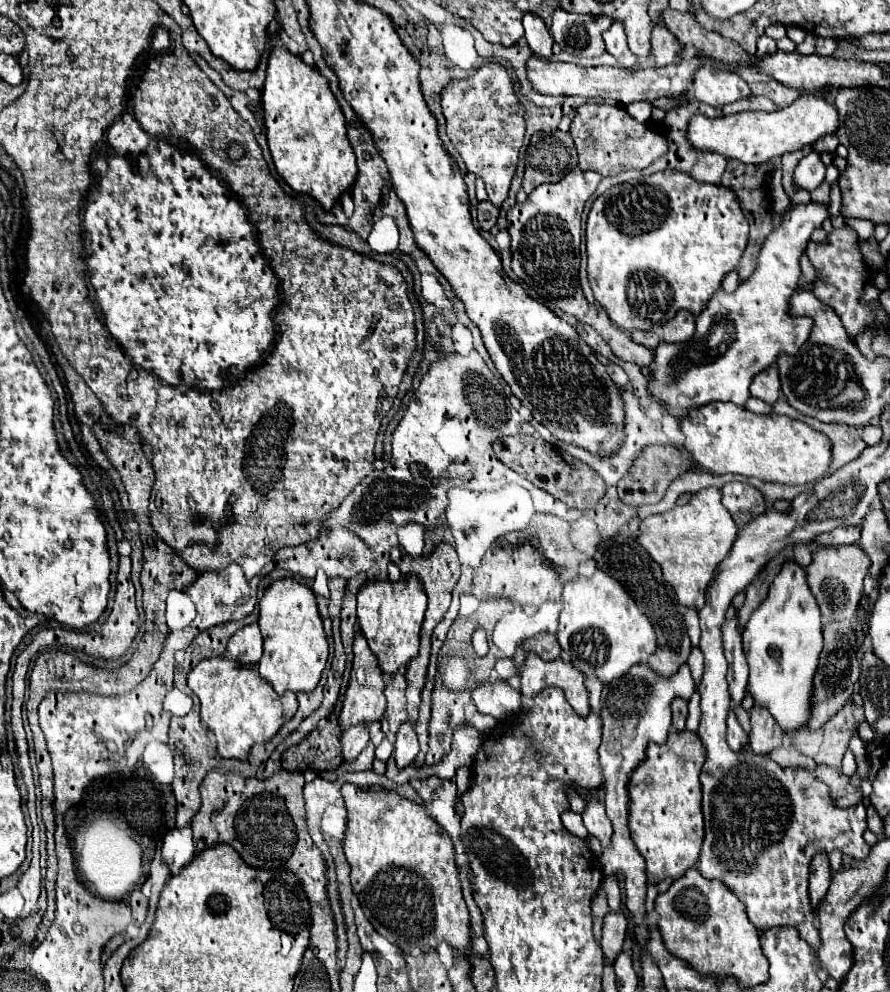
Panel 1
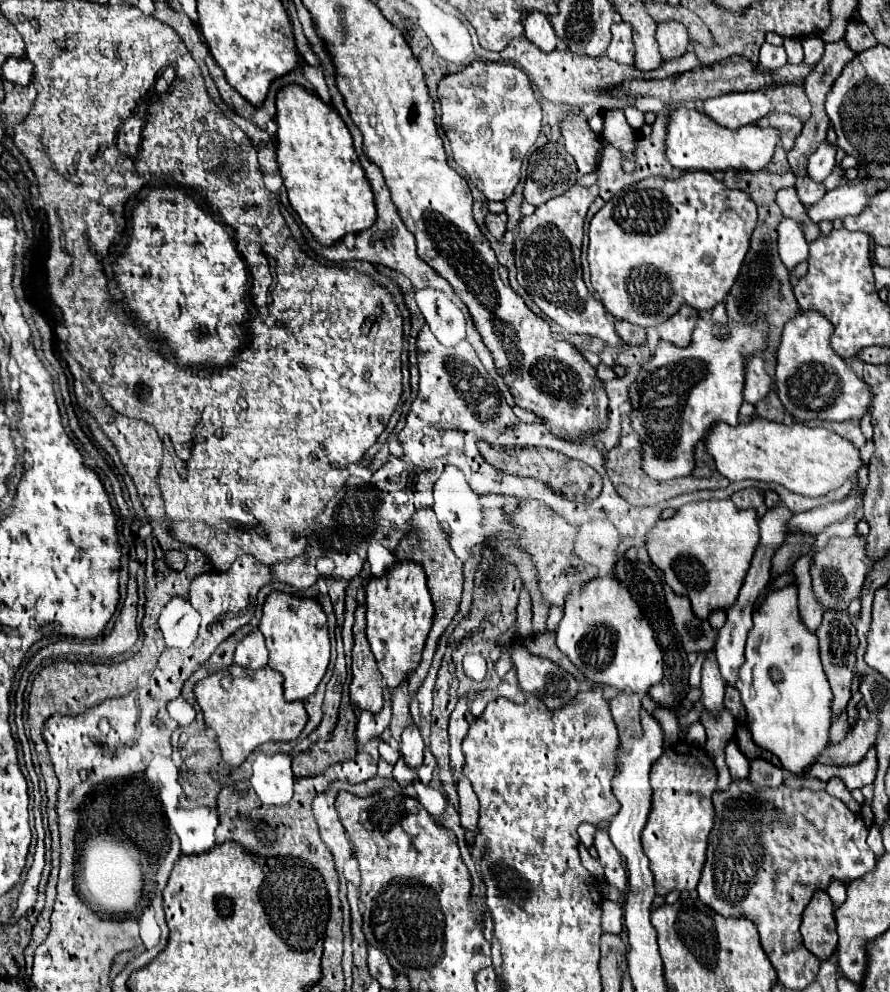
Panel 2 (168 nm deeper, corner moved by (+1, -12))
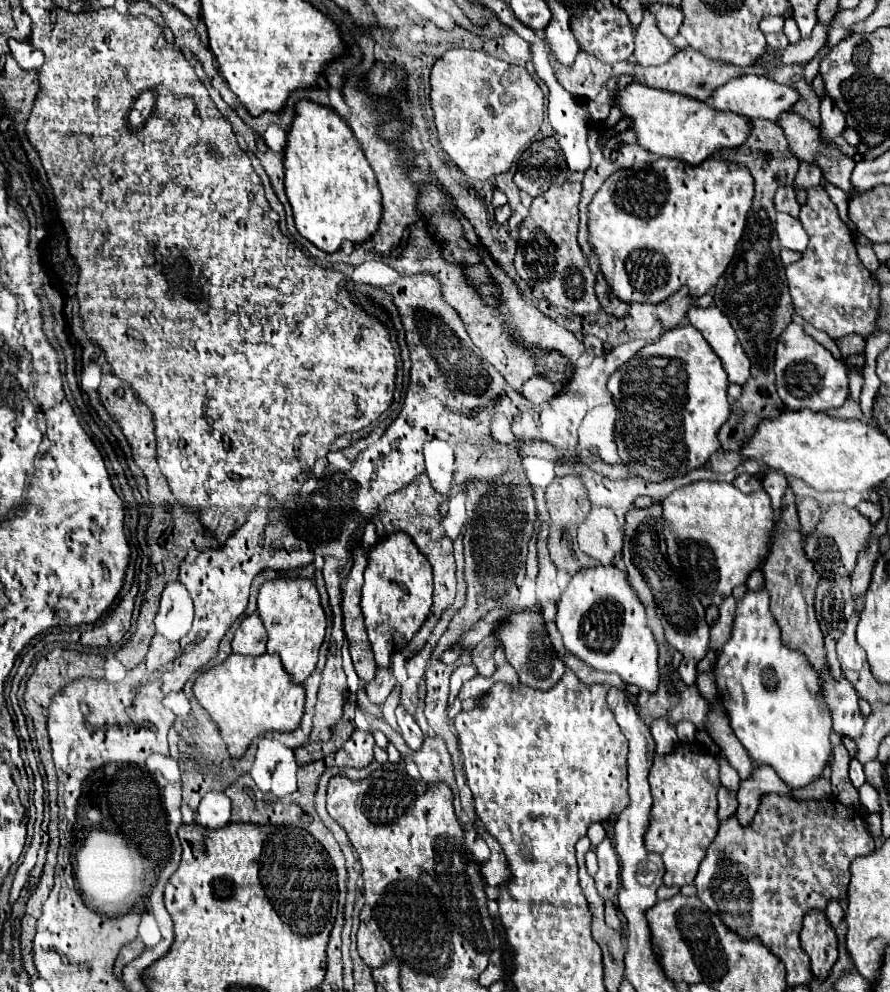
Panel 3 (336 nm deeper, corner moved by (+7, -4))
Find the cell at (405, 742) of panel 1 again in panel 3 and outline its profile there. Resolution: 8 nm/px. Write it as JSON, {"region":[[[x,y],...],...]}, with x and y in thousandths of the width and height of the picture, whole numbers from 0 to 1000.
{"region":[[[453,712],[446,714],[446,728],[448,728],[448,736],[451,736],[457,752],[460,752],[462,756],[473,754],[473,750],[475,750],[475,738],[473,738],[473,734],[469,732],[469,728],[464,726],[464,722],[455,718]]]}

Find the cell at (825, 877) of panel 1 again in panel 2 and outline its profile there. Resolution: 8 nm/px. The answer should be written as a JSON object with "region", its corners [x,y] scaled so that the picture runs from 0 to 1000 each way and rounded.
{"region":[[[920,897],[913,901],[911,909],[907,911],[902,919],[902,931],[900,931],[900,942],[904,948],[904,954],[925,966],[931,966],[938,960],[938,925],[936,925],[936,909],[929,899]]]}

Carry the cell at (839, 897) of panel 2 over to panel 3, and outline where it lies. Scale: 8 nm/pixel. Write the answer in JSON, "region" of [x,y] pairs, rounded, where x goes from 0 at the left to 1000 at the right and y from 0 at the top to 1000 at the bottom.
{"region":[[[934,907],[931,909],[931,913],[929,913],[929,917],[927,917],[927,923],[931,925],[931,931],[934,931],[934,935],[936,938],[940,938],[943,933],[945,933],[945,929],[947,929],[947,915],[945,915],[945,911],[940,909],[940,907]]]}

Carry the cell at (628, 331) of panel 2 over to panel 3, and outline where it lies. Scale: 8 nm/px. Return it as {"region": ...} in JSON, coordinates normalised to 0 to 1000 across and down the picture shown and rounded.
{"region":[[[675,274],[671,276],[669,294],[671,294],[671,302],[675,304],[675,308],[678,308],[678,313],[680,313],[682,317],[693,319],[693,321],[700,321],[700,319],[707,315],[707,306],[700,304],[700,302],[696,302],[696,300],[687,294],[687,290],[684,290],[684,286],[682,286],[682,282],[678,280]]]}

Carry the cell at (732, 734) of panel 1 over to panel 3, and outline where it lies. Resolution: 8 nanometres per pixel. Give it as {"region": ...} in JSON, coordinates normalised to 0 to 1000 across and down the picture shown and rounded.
{"region":[[[815,764],[815,768],[810,768],[808,772],[810,772],[810,790],[812,790],[817,796],[821,796],[824,800],[828,800],[830,788],[833,788],[833,786],[828,784],[828,778],[824,776],[824,772],[817,770],[817,764]]]}

